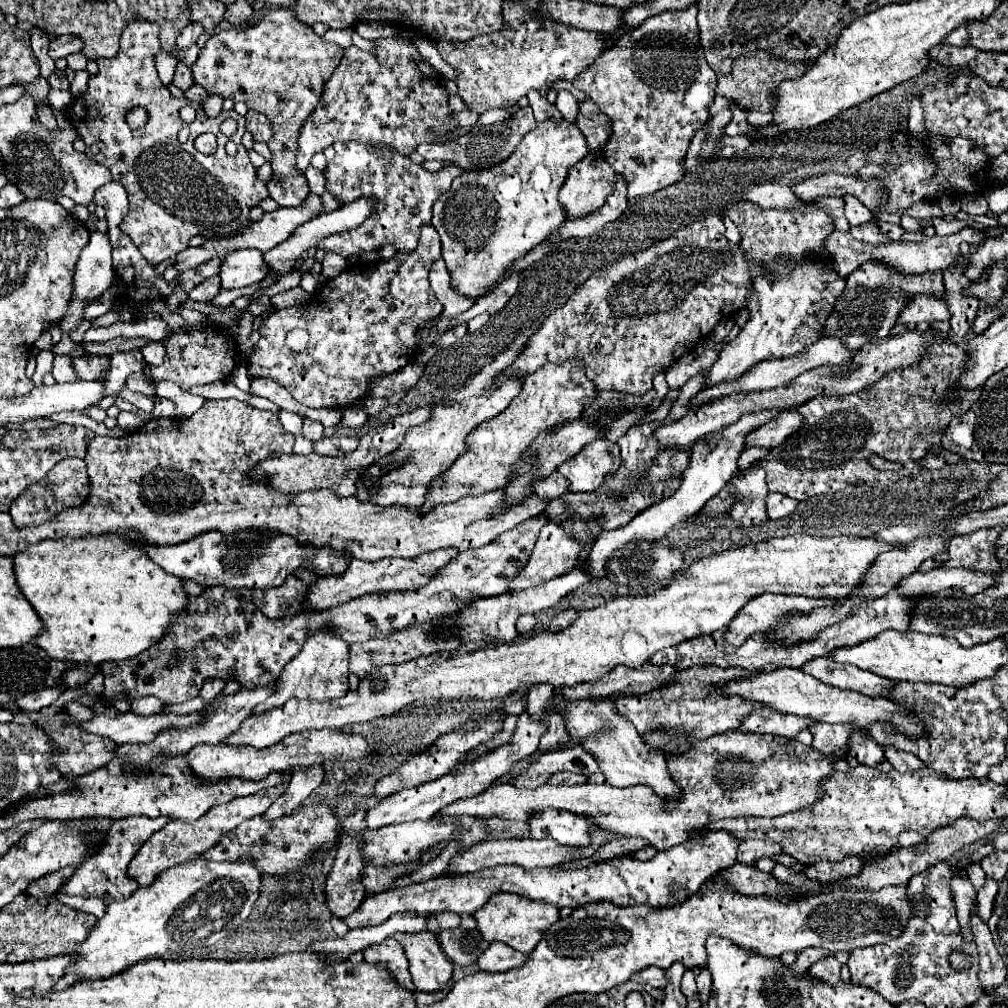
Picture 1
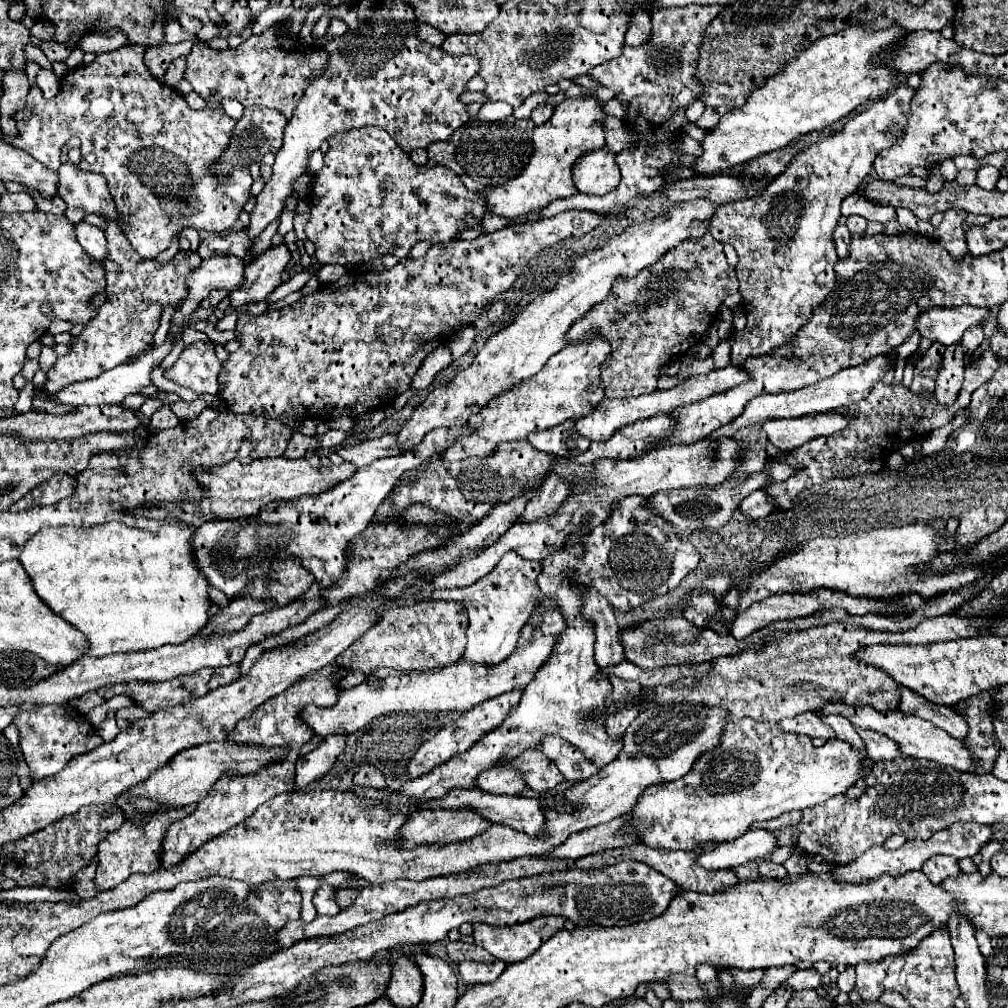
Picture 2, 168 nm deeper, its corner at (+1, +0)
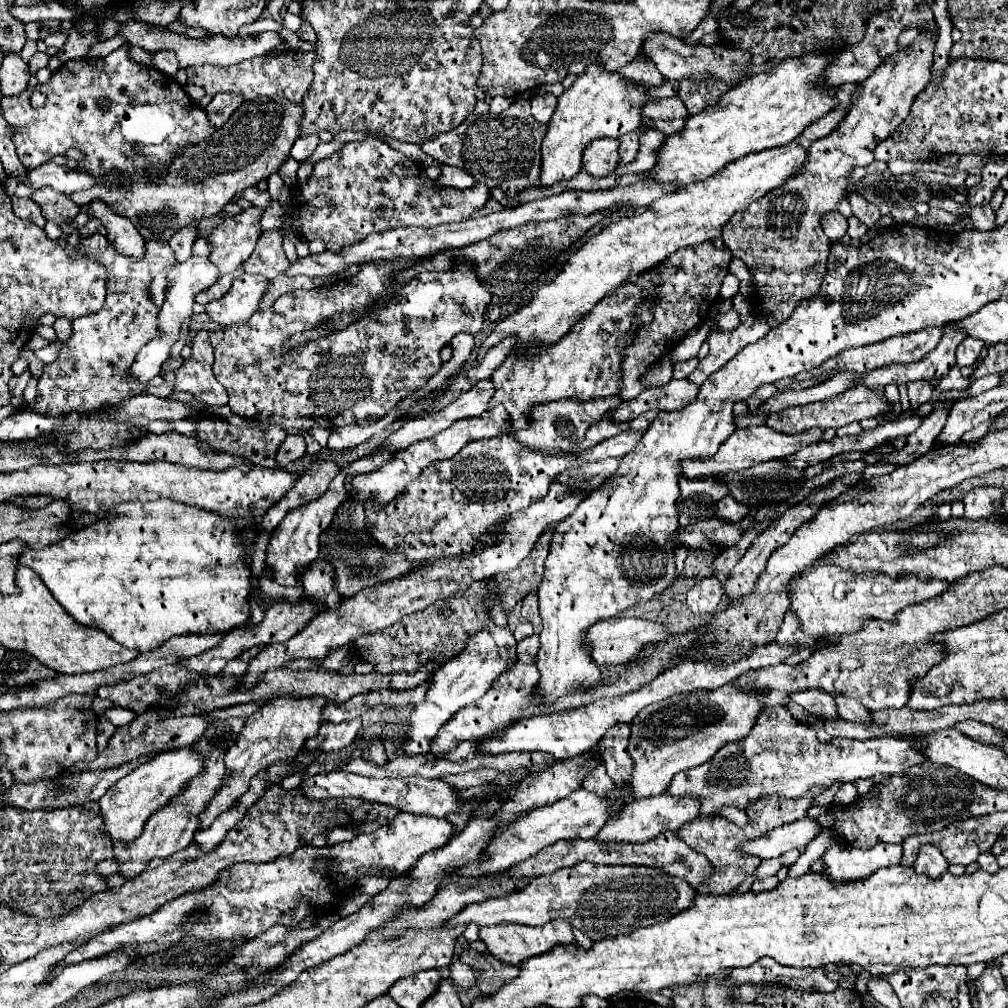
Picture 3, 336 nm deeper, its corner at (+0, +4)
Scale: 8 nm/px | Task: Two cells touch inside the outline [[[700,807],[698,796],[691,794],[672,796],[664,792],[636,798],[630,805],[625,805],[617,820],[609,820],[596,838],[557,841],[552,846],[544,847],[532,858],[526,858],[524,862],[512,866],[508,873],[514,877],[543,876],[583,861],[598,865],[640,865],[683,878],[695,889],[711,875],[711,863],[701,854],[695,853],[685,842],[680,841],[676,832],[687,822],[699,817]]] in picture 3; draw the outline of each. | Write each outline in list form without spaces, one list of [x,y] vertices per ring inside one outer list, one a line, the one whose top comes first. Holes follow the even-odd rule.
[[[667,792],[655,796],[636,798],[630,805],[625,805],[617,820],[609,820],[597,834],[599,842],[628,842],[642,843],[652,840],[655,835],[667,830],[677,832],[681,826],[695,820],[700,813],[700,799],[696,795],[672,796]]]
[[[667,830],[655,835],[652,840],[642,843],[599,842],[596,838],[557,841],[552,846],[546,846],[532,858],[512,866],[508,873],[514,877],[535,877],[551,874],[562,868],[568,868],[579,862],[592,862],[598,865],[640,865],[657,868],[670,876],[678,876],[689,882],[694,889],[700,882],[706,881],[712,873],[711,863],[699,853],[695,853],[685,842],[680,841],[677,833]]]

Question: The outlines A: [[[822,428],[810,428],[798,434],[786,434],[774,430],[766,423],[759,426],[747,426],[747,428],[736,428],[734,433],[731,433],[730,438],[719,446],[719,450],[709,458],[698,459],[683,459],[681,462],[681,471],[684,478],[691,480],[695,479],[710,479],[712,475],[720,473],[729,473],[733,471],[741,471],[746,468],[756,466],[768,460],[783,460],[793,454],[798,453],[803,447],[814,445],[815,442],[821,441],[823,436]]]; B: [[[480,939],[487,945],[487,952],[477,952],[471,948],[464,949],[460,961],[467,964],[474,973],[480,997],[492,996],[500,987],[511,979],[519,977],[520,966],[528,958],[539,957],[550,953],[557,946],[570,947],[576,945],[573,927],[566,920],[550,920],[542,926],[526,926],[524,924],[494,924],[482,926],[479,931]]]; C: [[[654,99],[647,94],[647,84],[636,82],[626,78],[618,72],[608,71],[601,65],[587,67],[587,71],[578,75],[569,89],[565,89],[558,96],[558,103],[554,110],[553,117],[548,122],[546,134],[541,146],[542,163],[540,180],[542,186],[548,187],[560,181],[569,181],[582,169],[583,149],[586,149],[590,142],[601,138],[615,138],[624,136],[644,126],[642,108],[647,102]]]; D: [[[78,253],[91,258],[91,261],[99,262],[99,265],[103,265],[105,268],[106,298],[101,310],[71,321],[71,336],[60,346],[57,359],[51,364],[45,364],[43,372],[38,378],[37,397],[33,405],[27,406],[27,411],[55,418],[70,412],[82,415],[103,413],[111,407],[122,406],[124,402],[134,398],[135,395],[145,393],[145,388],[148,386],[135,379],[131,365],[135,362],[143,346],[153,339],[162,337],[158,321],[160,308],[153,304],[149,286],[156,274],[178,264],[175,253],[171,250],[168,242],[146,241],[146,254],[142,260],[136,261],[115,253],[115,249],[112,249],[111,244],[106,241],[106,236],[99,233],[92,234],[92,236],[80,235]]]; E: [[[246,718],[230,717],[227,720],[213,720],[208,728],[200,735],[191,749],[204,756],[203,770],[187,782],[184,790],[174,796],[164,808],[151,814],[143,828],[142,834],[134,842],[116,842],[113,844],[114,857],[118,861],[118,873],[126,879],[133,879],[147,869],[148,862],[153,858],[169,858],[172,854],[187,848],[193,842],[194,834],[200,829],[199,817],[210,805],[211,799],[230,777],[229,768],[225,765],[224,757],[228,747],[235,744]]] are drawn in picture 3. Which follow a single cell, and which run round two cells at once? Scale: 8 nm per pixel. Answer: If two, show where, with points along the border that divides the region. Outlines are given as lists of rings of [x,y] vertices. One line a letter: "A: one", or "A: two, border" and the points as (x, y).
A: one
B: two, border (486, 952), (496, 959), (519, 967)
C: one
D: one
E: one

